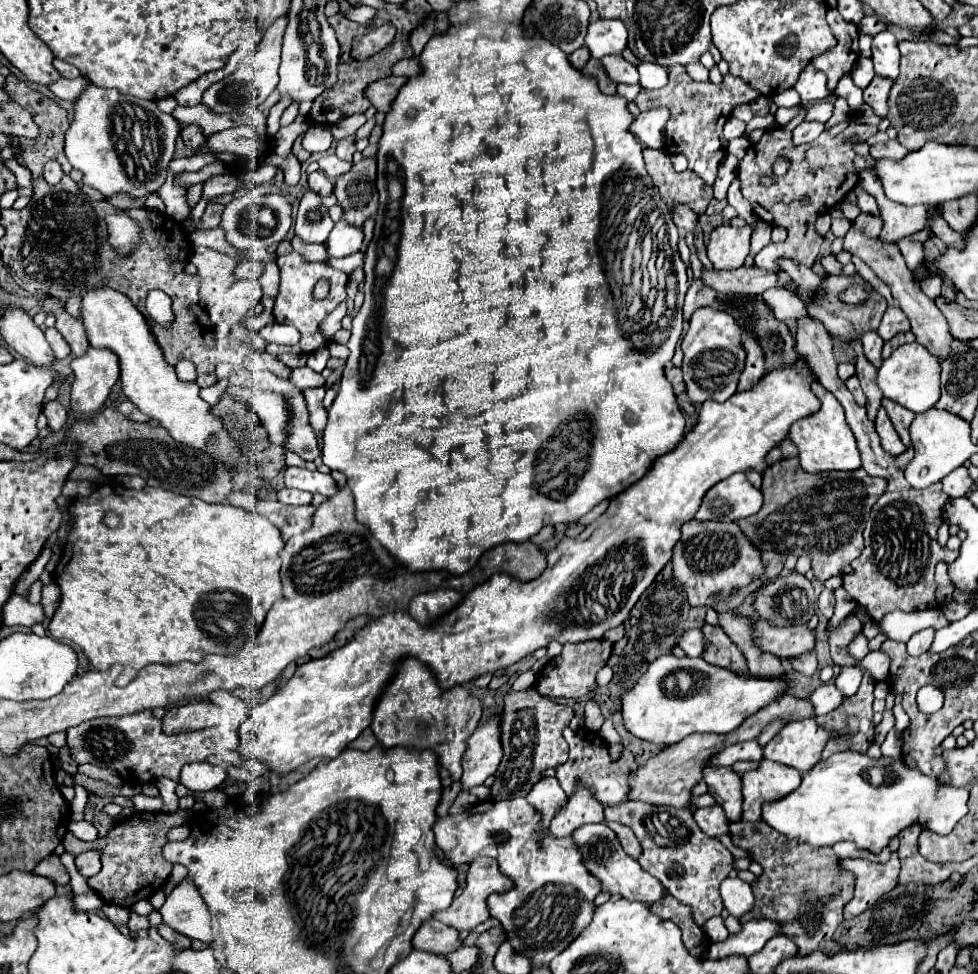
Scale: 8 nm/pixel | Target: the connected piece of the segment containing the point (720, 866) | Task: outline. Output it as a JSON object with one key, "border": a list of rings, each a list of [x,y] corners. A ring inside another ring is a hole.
{"border":[[[626,802],[624,806],[604,808],[604,820],[620,822],[634,830],[640,846],[640,866],[656,876],[662,886],[680,902],[692,908],[694,921],[698,926],[724,909],[718,892],[718,884],[734,868],[734,856],[722,846],[722,842],[708,838],[694,822],[690,810],[676,810],[672,806],[656,806],[646,802]]]}

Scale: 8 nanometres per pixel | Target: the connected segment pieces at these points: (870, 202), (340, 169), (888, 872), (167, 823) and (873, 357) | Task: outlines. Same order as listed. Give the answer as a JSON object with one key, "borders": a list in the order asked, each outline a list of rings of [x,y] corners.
{"borders":[[[[858,190],[858,208],[862,210],[862,212],[868,212],[868,214],[872,214],[872,216],[880,216],[880,212],[878,212],[878,206],[876,206],[876,200],[874,200],[874,196],[870,196],[868,192],[864,192],[864,190]]],[[[334,154],[320,158],[318,164],[320,164],[320,170],[328,176],[330,182],[336,182],[340,176],[344,176],[352,168],[352,162],[344,162],[338,156],[334,156]]],[[[896,852],[890,854],[890,860],[880,864],[880,862],[870,862],[866,858],[846,858],[846,860],[840,860],[838,864],[844,872],[852,872],[854,874],[854,896],[852,900],[844,906],[844,920],[850,920],[858,914],[862,914],[864,910],[868,910],[870,906],[874,906],[884,894],[888,894],[894,886],[896,886],[896,872],[900,870],[900,862],[898,862],[898,856]]],[[[178,810],[174,814],[164,814],[164,812],[134,812],[132,816],[124,818],[122,822],[118,822],[106,838],[96,840],[96,842],[82,842],[76,836],[72,836],[70,832],[64,836],[64,848],[68,850],[68,854],[80,854],[84,850],[102,850],[102,870],[88,878],[88,886],[100,894],[102,900],[116,904],[116,906],[124,906],[130,908],[132,904],[136,904],[138,900],[146,900],[148,896],[152,896],[156,890],[160,890],[160,886],[168,880],[172,864],[164,862],[164,858],[160,858],[160,850],[166,842],[166,832],[172,826],[178,824],[188,824],[190,822],[190,812]]],[[[866,332],[866,334],[862,336],[862,344],[864,344],[864,354],[866,354],[866,358],[868,358],[874,366],[880,366],[880,364],[882,364],[880,350],[882,350],[884,340],[882,340],[876,332]]]]}

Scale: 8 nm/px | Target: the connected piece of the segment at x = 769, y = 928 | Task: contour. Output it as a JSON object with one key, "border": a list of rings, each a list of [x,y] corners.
{"border":[[[760,918],[760,920],[748,920],[742,924],[740,934],[728,936],[724,942],[714,942],[708,948],[706,958],[724,958],[730,954],[740,954],[740,956],[752,956],[764,948],[764,944],[774,938],[780,932],[780,924]]]}

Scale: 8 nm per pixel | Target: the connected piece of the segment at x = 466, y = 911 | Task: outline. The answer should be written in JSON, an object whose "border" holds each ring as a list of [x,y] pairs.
{"border":[[[476,858],[472,864],[470,864],[470,870],[468,870],[468,878],[466,878],[466,888],[460,896],[454,898],[454,902],[450,904],[450,908],[442,910],[442,912],[436,912],[434,918],[444,922],[444,924],[450,924],[452,928],[456,930],[474,930],[478,924],[482,924],[484,920],[490,918],[490,912],[488,912],[488,896],[490,894],[504,894],[508,890],[512,890],[514,884],[508,876],[504,876],[500,870],[498,870],[498,864],[496,860],[490,860],[490,858]]]}

